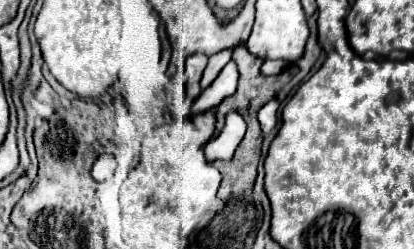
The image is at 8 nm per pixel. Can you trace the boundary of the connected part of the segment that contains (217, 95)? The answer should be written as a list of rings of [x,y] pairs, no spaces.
[[[228,62],[220,70],[220,74],[216,76],[216,80],[206,90],[202,90],[202,94],[194,100],[194,104],[190,106],[190,112],[192,114],[198,114],[198,112],[206,112],[208,108],[218,106],[224,98],[228,98],[228,96],[234,94],[236,84],[238,84],[236,64],[234,62]]]

